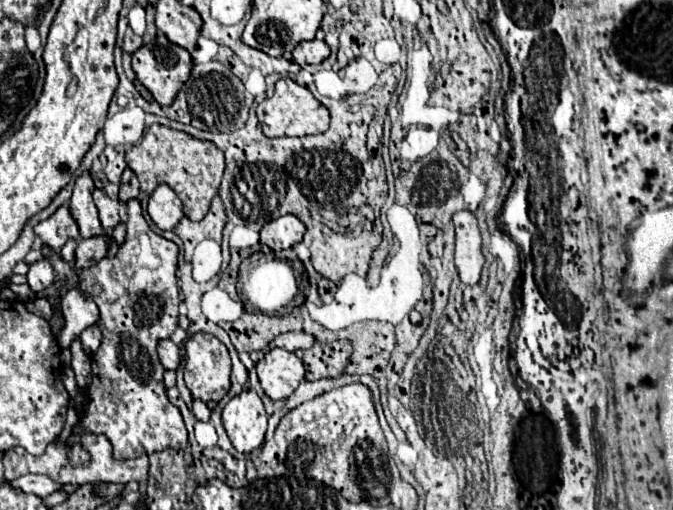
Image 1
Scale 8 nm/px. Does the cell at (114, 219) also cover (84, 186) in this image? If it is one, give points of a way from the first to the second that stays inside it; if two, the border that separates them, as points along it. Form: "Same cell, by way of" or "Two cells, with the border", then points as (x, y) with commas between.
Two cells, with the border (95, 188), (94, 192), (92, 193), (92, 197), (94, 203), (96, 204), (98, 215), (103, 230), (105, 231), (105, 234)

